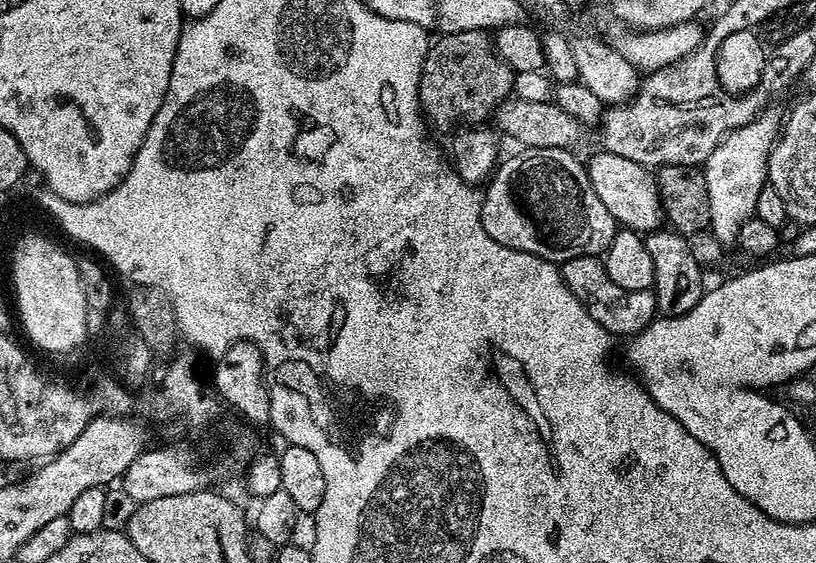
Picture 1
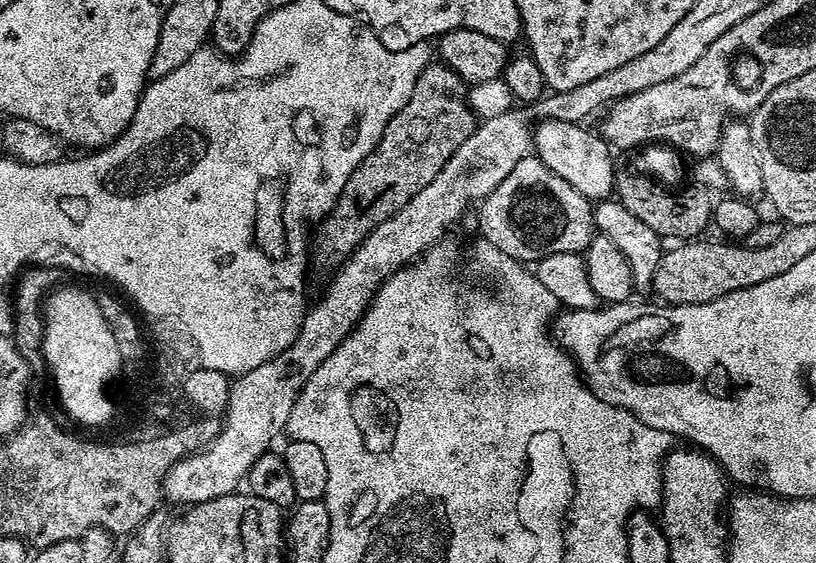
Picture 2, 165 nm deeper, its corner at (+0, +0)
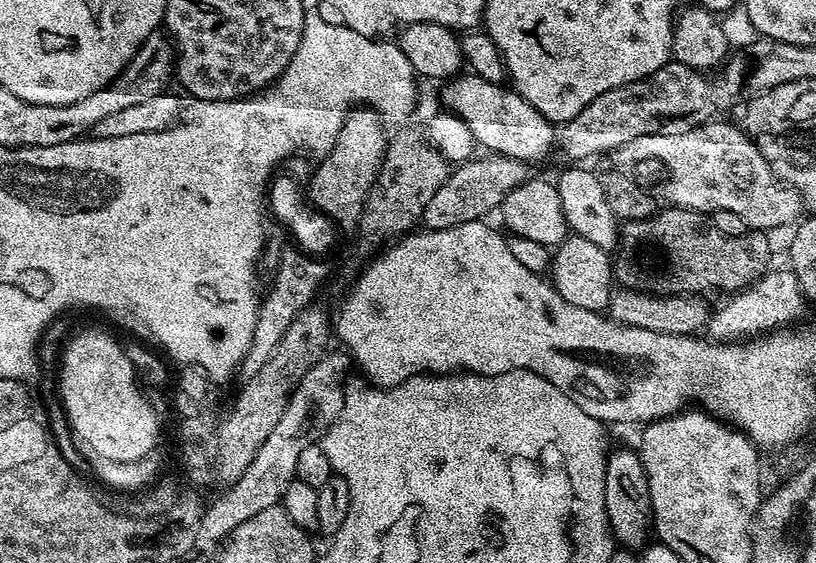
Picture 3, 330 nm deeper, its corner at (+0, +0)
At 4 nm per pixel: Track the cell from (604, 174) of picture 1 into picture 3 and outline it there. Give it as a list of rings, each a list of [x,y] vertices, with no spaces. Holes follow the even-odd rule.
[[[461,74],[447,85],[444,100],[449,113],[456,113],[470,128],[477,145],[489,153],[533,162],[548,156],[558,144],[558,132],[551,121],[534,110],[511,87],[491,84],[471,74]]]

